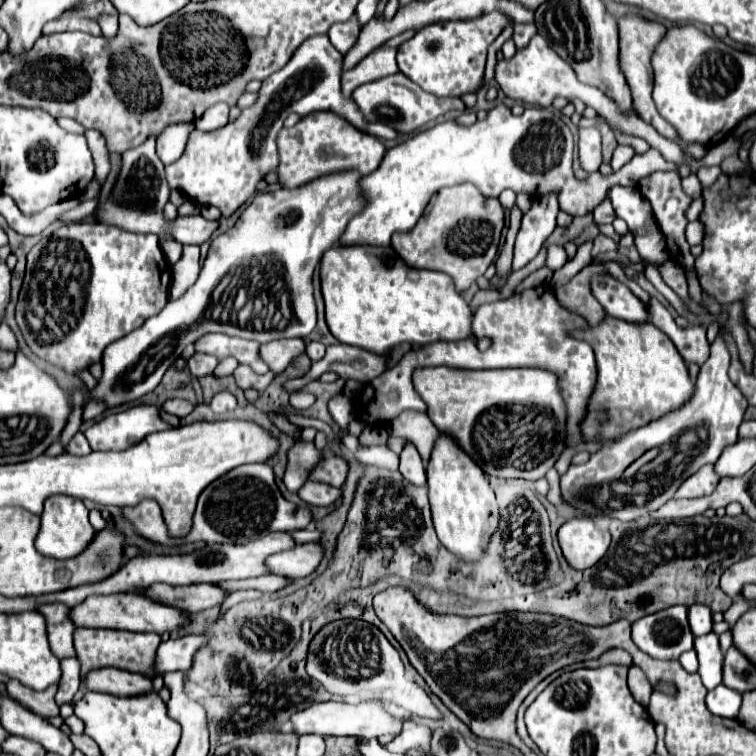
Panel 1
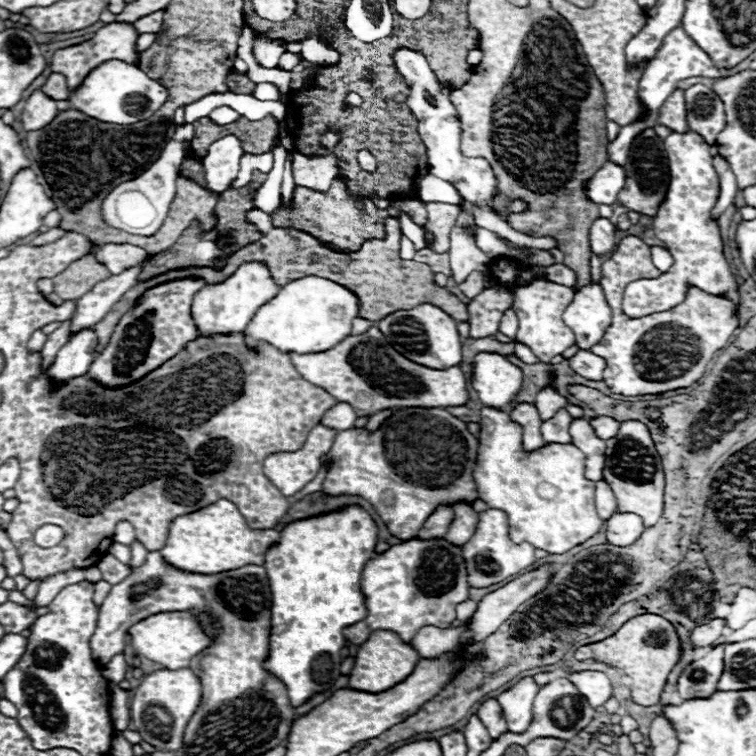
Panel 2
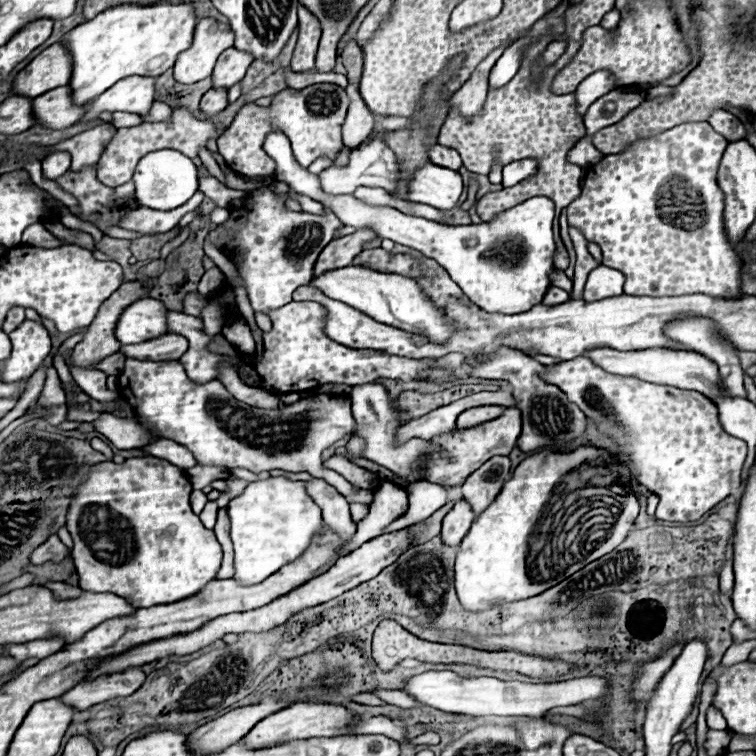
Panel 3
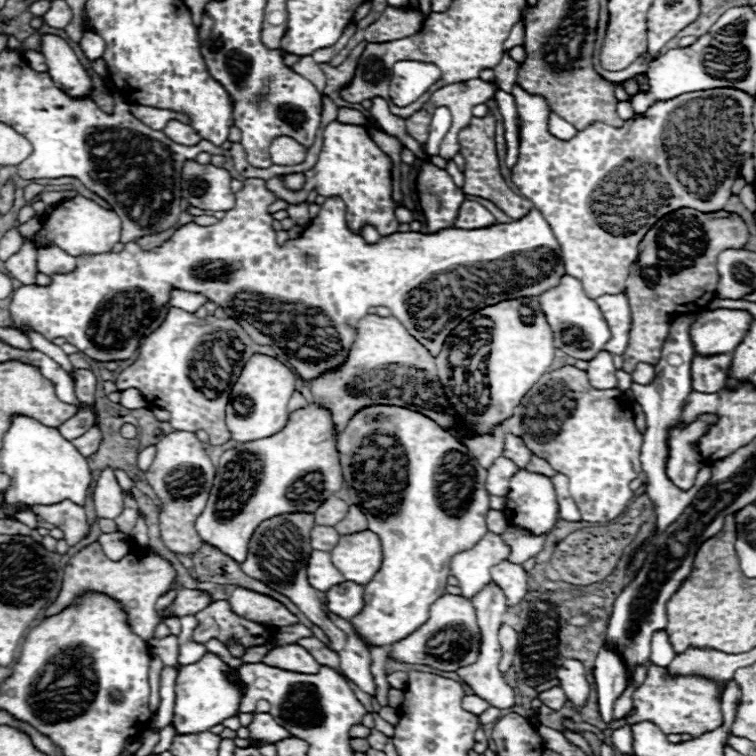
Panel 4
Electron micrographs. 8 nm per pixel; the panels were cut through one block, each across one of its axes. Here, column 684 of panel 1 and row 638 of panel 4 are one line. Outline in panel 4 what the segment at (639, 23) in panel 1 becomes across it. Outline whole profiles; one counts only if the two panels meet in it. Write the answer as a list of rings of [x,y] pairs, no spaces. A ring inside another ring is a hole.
[[[92,542],[68,560],[68,564],[64,568],[64,576],[62,576],[62,590],[60,590],[58,598],[46,608],[46,616],[54,616],[54,614],[62,612],[62,608],[72,604],[72,600],[76,600],[76,596],[80,596],[82,592],[96,590],[96,592],[104,592],[104,594],[116,598],[128,612],[132,632],[144,640],[150,640],[154,636],[154,628],[160,624],[160,618],[154,610],[156,600],[172,588],[174,578],[176,578],[174,566],[166,558],[156,554],[152,548],[132,546],[132,550],[122,560],[114,562],[114,560],[106,558],[106,554],[98,542]]]

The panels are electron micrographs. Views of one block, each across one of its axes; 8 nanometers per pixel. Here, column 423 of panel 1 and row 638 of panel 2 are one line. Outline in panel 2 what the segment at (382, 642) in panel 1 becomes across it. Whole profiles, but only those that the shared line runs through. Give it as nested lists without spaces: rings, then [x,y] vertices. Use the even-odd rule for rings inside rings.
[[[716,618],[704,626],[698,626],[692,630],[690,634],[690,644],[694,648],[706,648],[706,646],[712,646],[716,642],[716,638],[720,638],[724,632],[724,620],[722,618]]]

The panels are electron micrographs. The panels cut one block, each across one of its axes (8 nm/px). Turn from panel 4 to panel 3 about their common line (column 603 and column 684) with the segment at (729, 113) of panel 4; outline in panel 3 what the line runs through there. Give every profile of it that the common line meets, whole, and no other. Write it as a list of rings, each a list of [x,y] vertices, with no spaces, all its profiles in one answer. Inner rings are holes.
[[[684,122],[676,128],[670,128],[670,130],[664,130],[656,136],[650,136],[650,138],[640,138],[636,142],[632,142],[630,148],[626,148],[626,152],[620,152],[620,154],[608,154],[602,158],[602,162],[594,164],[586,178],[584,178],[584,184],[582,184],[582,194],[568,204],[568,224],[572,228],[578,228],[586,240],[590,242],[596,242],[600,248],[602,248],[602,264],[608,266],[608,268],[614,268],[614,270],[620,270],[624,276],[626,276],[626,282],[624,282],[624,294],[630,294],[630,296],[684,296],[684,294],[706,294],[706,296],[712,296],[712,298],[742,298],[746,296],[742,292],[742,262],[740,262],[740,256],[738,252],[728,244],[726,236],[724,236],[724,226],[722,226],[722,192],[718,188],[718,182],[716,182],[716,170],[718,170],[718,162],[720,162],[720,156],[724,154],[728,146],[728,140],[718,134],[708,122]]]

